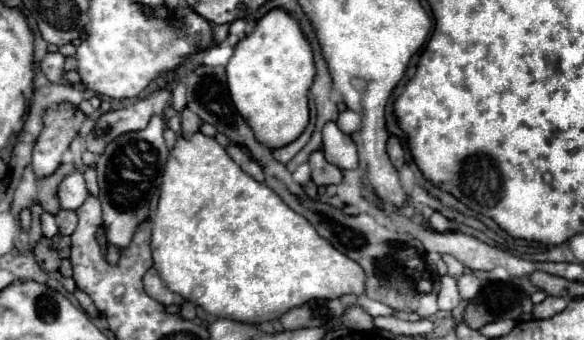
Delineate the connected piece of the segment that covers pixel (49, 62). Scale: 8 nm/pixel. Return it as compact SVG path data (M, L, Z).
M48 53L44 57L44 61L40 63L40 69L42 69L42 73L46 75L48 81L64 83L64 79L62 79L62 75L64 75L64 55Z

